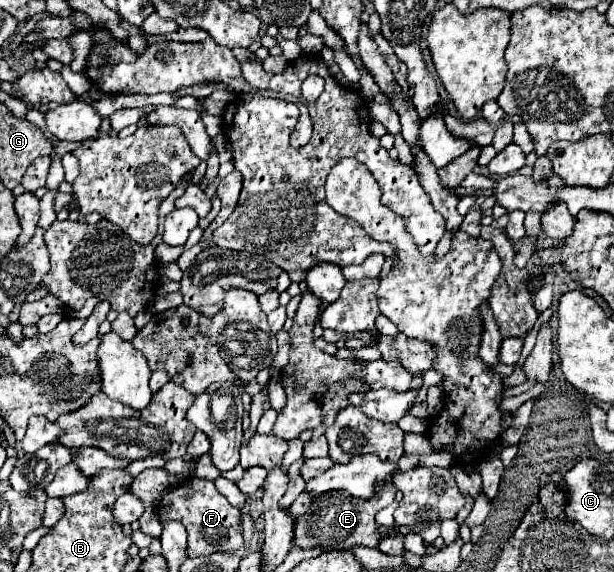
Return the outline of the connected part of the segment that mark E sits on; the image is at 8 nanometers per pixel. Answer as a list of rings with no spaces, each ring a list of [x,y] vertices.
[[[333,491],[323,499],[315,499],[311,503],[311,511],[299,517],[295,523],[295,539],[297,547],[323,547],[323,549],[349,549],[353,545],[377,547],[383,539],[379,535],[375,515],[395,501],[395,493],[377,493],[371,499],[355,499],[345,491]]]

